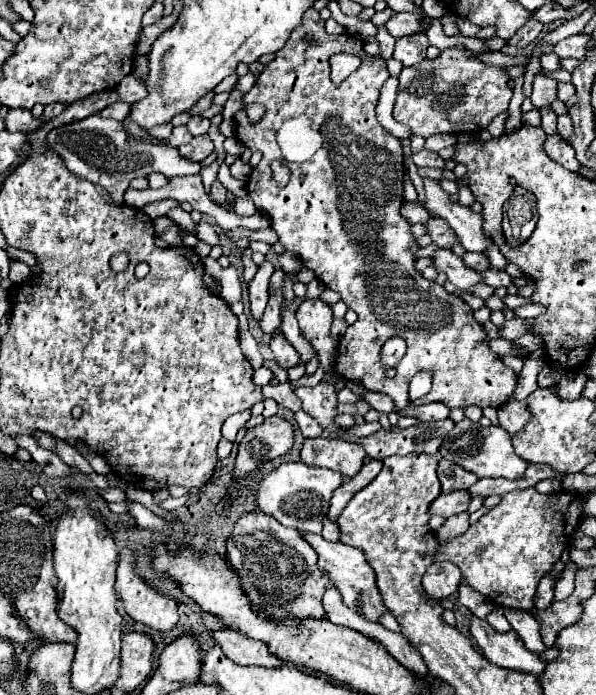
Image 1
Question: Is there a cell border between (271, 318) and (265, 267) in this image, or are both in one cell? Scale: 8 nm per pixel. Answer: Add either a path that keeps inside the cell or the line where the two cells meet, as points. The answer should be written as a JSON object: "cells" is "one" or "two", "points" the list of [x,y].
{"cells":"two","points":[[260,323],[262,321],[262,316],[266,311],[266,306],[269,302],[269,281],[272,277],[272,274],[275,271]]}

